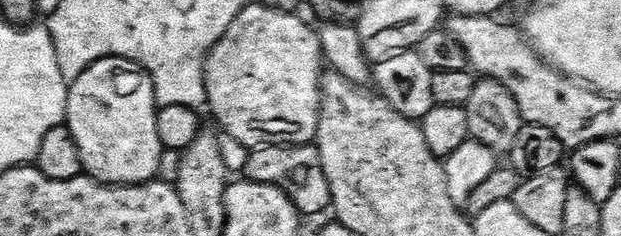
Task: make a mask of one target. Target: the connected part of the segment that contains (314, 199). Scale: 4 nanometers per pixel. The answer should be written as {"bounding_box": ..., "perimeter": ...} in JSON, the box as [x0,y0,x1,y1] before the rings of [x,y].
{"bounding_box":[246,145,332,216],"perimeter":[[[269,145],[254,148],[248,155],[251,156],[247,159],[246,178],[253,183],[281,188],[283,194],[289,197],[289,201],[293,201],[300,216],[319,215],[322,211],[332,210],[329,177],[325,177],[325,169],[321,165],[318,147],[314,145],[301,147]]]}

